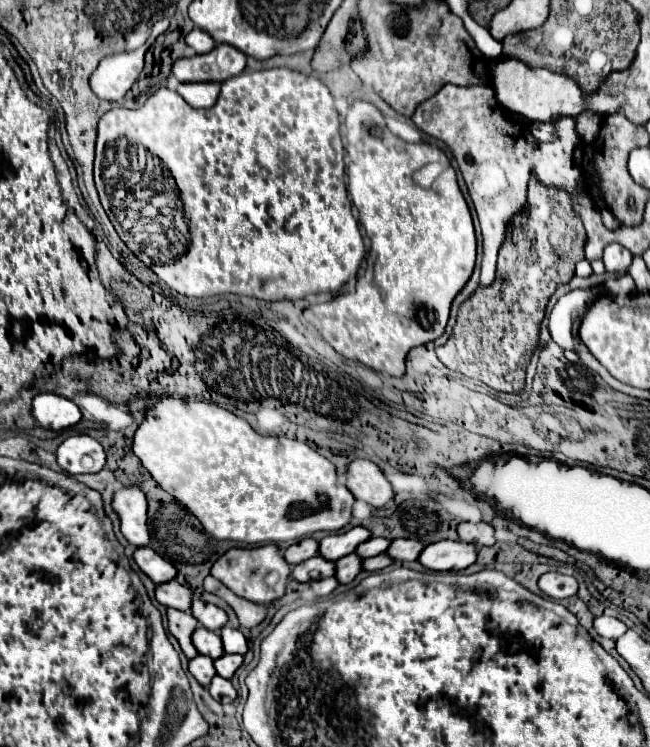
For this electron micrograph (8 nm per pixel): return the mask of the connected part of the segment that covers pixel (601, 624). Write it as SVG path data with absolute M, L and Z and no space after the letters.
M599 616L599 618L595 618L593 628L595 628L603 638L611 638L611 640L617 640L617 638L627 630L627 626L625 626L621 620L611 618L611 616Z

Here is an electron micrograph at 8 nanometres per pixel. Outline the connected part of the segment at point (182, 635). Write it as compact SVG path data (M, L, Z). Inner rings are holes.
M169 608L167 616L169 616L169 632L179 640L183 654L189 660L195 658L199 652L195 650L195 646L191 642L191 634L199 624L197 618L193 618L193 614L189 614L189 612L181 612L181 610L175 610L175 608Z

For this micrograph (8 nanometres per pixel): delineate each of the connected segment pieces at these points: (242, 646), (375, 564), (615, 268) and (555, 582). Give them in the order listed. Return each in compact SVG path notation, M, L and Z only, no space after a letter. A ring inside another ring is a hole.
M223 626L221 640L223 640L223 648L227 654L245 654L247 652L247 640L241 630Z
M379 554L379 556L373 556L373 558L365 558L365 560L363 560L363 570L367 570L367 572L377 572L377 570L387 568L389 564L391 564L389 556Z
M609 244L603 252L603 264L605 270L611 274L627 274L629 266L631 266L631 252L619 244Z
M547 572L539 578L539 588L545 596L555 600L565 600L577 594L577 580L559 572Z

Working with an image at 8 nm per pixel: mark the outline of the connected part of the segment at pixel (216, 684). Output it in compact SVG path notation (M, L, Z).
M221 676L213 678L213 682L209 684L209 694L221 704L229 704L229 702L233 702L237 698L237 692L235 692L231 680L225 680Z

